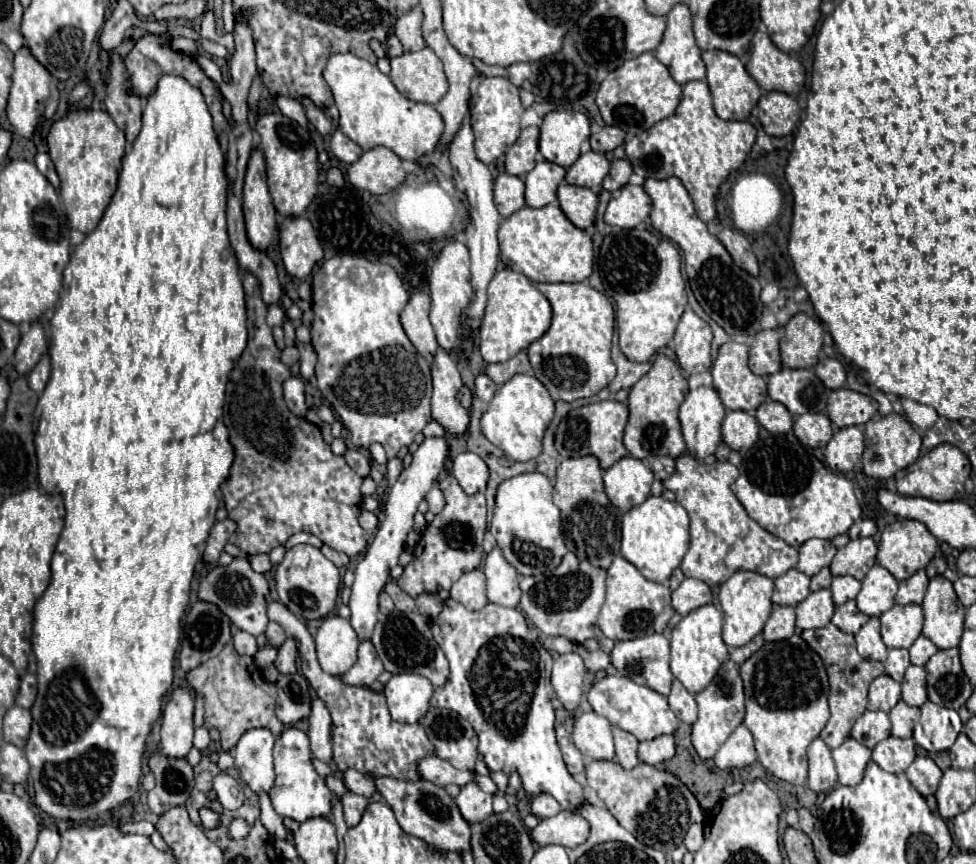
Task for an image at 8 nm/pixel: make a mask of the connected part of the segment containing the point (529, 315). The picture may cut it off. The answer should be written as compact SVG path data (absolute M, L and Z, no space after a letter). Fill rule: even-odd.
M498 271L488 285L488 305L480 323L480 353L486 363L508 361L530 343L540 339L548 331L552 321L552 307L548 299L534 287L534 283L516 271Z

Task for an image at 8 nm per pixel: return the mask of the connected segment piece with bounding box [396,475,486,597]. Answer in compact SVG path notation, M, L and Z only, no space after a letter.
M442 475L438 485L440 485L440 489L446 497L446 507L426 527L426 531L422 533L422 539L418 541L418 547L414 549L414 559L404 567L404 573L396 581L398 587L402 591L406 591L410 597L418 597L420 593L436 593L440 589L450 589L452 583L462 573L476 569L482 563L482 557L484 557L484 549L482 549L482 539L484 539L484 531L486 531L486 499L484 499L484 493L466 495L452 475Z

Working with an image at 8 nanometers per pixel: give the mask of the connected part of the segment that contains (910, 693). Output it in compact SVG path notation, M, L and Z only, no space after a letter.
M910 665L906 669L904 681L902 681L902 701L914 707L920 707L928 701L926 697L926 671L924 667Z

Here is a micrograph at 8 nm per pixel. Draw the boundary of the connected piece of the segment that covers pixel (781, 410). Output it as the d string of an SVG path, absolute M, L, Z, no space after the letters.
M776 401L762 403L756 411L756 419L770 433L788 433L794 423L794 417L790 415L790 411Z

